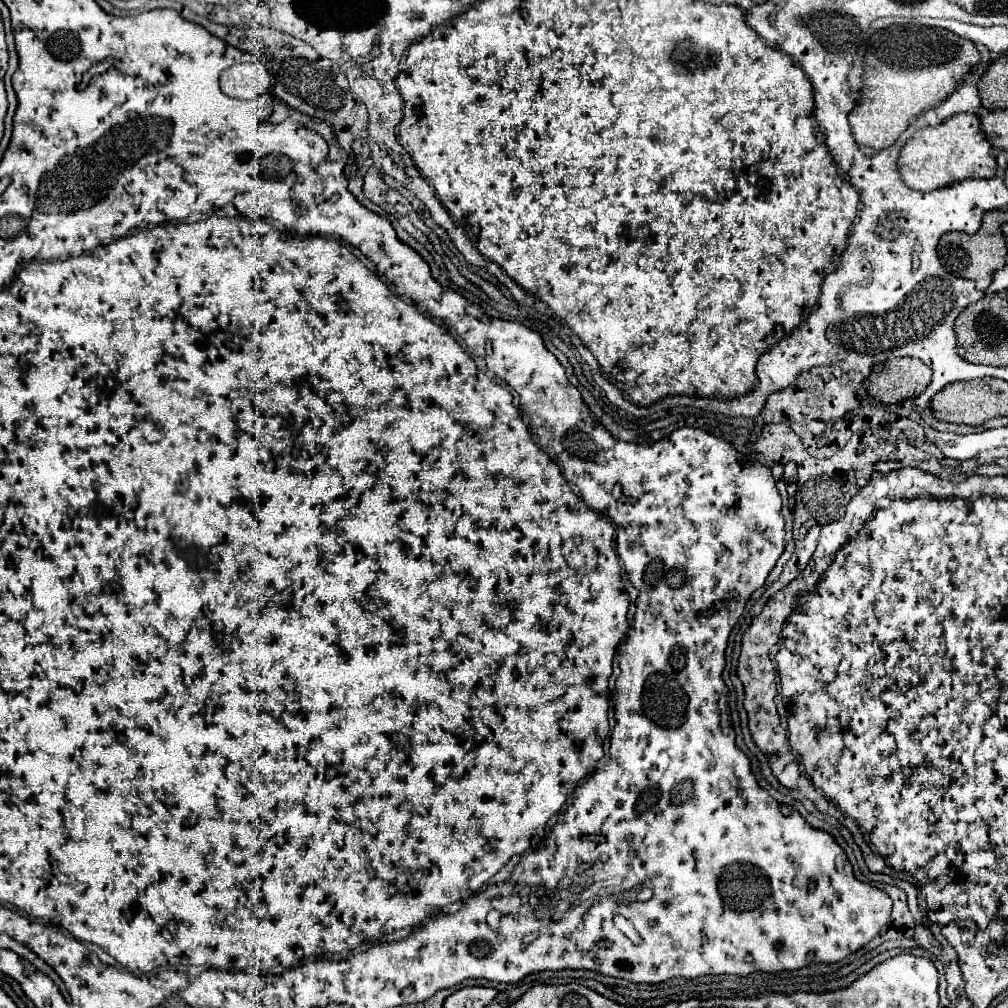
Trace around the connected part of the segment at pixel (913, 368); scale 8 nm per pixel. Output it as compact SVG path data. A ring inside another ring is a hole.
M900 357L876 365L864 381L864 387L870 397L880 403L898 405L906 399L914 399L930 385L932 369L926 367L920 359Z

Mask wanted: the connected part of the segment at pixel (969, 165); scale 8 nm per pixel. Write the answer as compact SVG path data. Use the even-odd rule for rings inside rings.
M956 113L942 125L926 127L914 133L898 157L902 181L916 191L934 191L964 179L990 179L996 175L996 157L990 141L984 137L976 113Z

